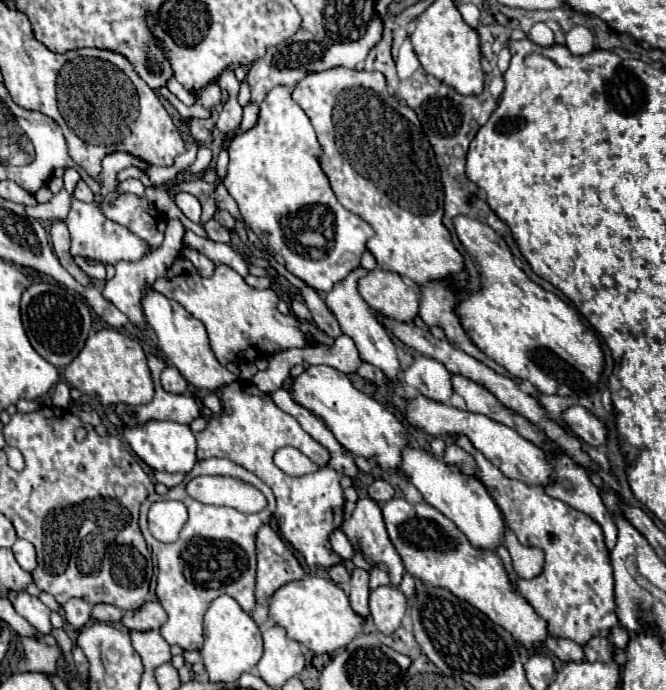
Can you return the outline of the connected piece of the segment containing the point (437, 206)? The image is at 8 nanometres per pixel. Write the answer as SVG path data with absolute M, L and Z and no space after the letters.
M343 67L309 73L293 89L293 99L307 113L315 131L329 135L343 157L345 177L341 183L331 183L331 189L345 209L375 229L367 247L379 267L407 275L415 285L443 277L453 277L465 285L463 257L441 221L443 185L439 189L435 153L423 137L421 125L397 113L387 97L387 83L381 73Z

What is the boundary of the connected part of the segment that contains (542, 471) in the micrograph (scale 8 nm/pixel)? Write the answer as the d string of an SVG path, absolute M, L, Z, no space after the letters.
M417 397L415 401L411 401L405 407L405 415L407 415L407 423L413 427L421 427L431 435L445 435L445 433L463 433L471 439L471 443L495 465L499 467L507 477L523 481L525 485L533 487L547 487L551 483L551 473L553 473L553 463L551 459L531 441L523 439L517 431L509 429L503 423L491 421L485 415L479 413L469 413L469 411L459 411L451 405L445 403L437 403L437 401L429 401L425 397Z

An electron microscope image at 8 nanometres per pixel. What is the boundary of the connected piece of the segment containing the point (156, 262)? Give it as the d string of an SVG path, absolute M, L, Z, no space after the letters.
M169 219L169 221L167 221L167 237L165 237L163 245L161 245L157 251L147 253L147 255L145 255L143 259L139 259L137 263L119 261L119 263L115 265L115 277L109 279L107 285L105 285L105 289L103 289L103 297L105 297L107 301L111 301L119 311L123 311L123 313L129 317L129 321L131 321L135 327L139 327L143 333L151 333L151 329L149 329L149 325L147 325L145 319L143 319L141 297L143 297L145 289L147 289L157 277L161 277L161 275L169 269L171 261L175 261L175 257L181 253L183 235L185 235L183 223L181 223L179 219Z

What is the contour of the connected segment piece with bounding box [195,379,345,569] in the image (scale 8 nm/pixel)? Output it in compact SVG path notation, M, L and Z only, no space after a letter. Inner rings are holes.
M233 381L225 385L221 391L221 401L225 407L231 409L229 415L211 417L207 427L197 437L197 459L211 459L211 457L225 457L247 471L255 473L261 481L265 481L275 497L277 497L277 511L275 519L279 523L279 531L283 537L303 553L309 567L333 567L341 559L335 551L327 549L329 535L341 527L343 523L343 487L341 487L341 473L327 467L329 465L329 451L317 443L303 427L291 417L289 413L281 411L267 393L259 391L251 381ZM281 447L295 447L303 455L307 455L319 469L317 473L309 473L303 477L291 477L283 473L275 463L273 455Z

